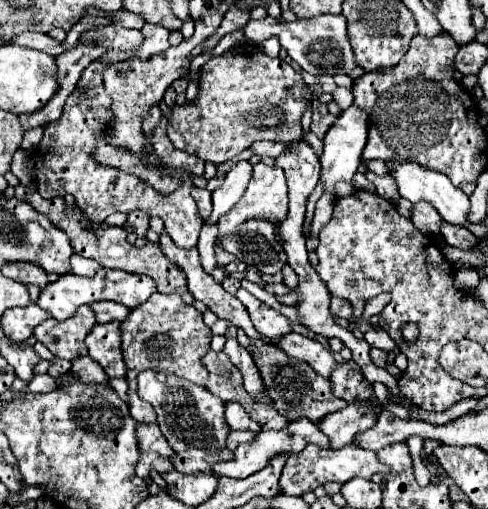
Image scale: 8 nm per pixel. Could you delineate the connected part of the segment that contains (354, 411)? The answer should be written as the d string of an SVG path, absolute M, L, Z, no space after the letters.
M348 405L346 409L334 411L318 421L318 429L330 439L330 449L344 447L346 443L352 443L356 433L374 427L376 417L366 415L364 411L364 405Z

